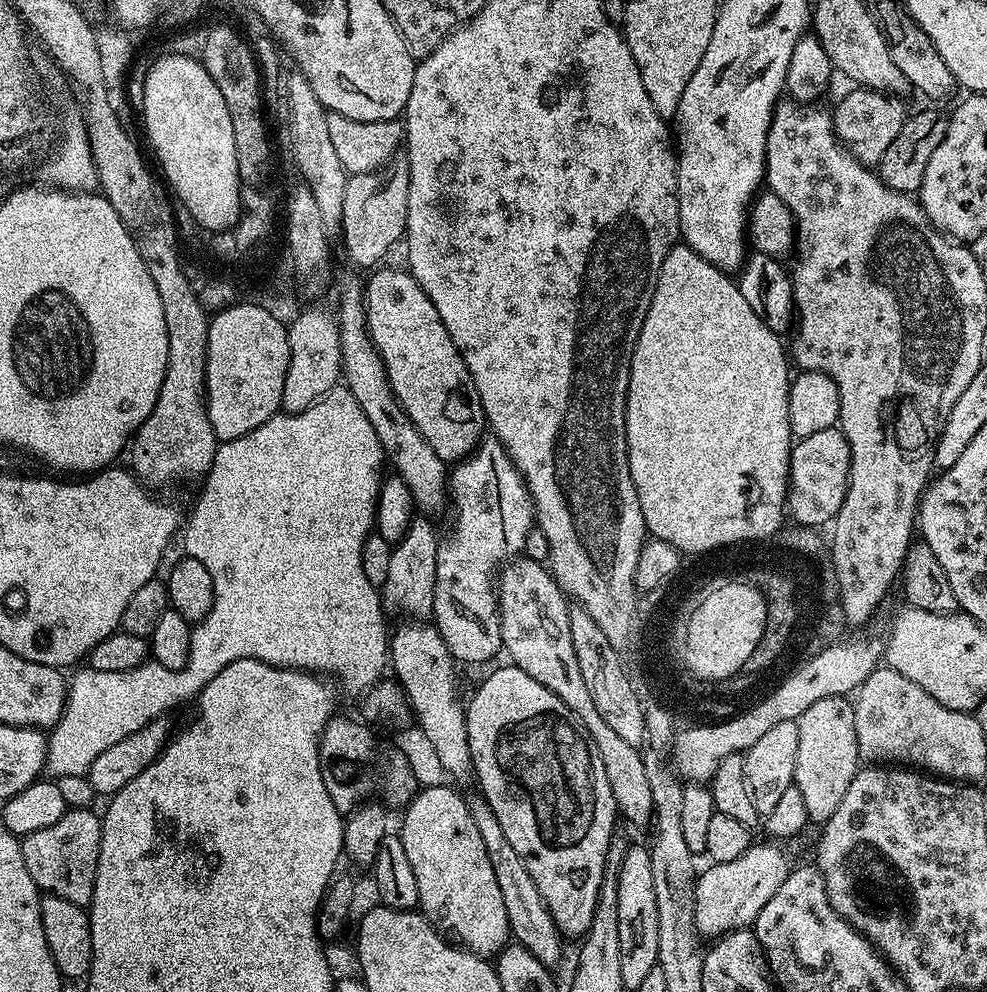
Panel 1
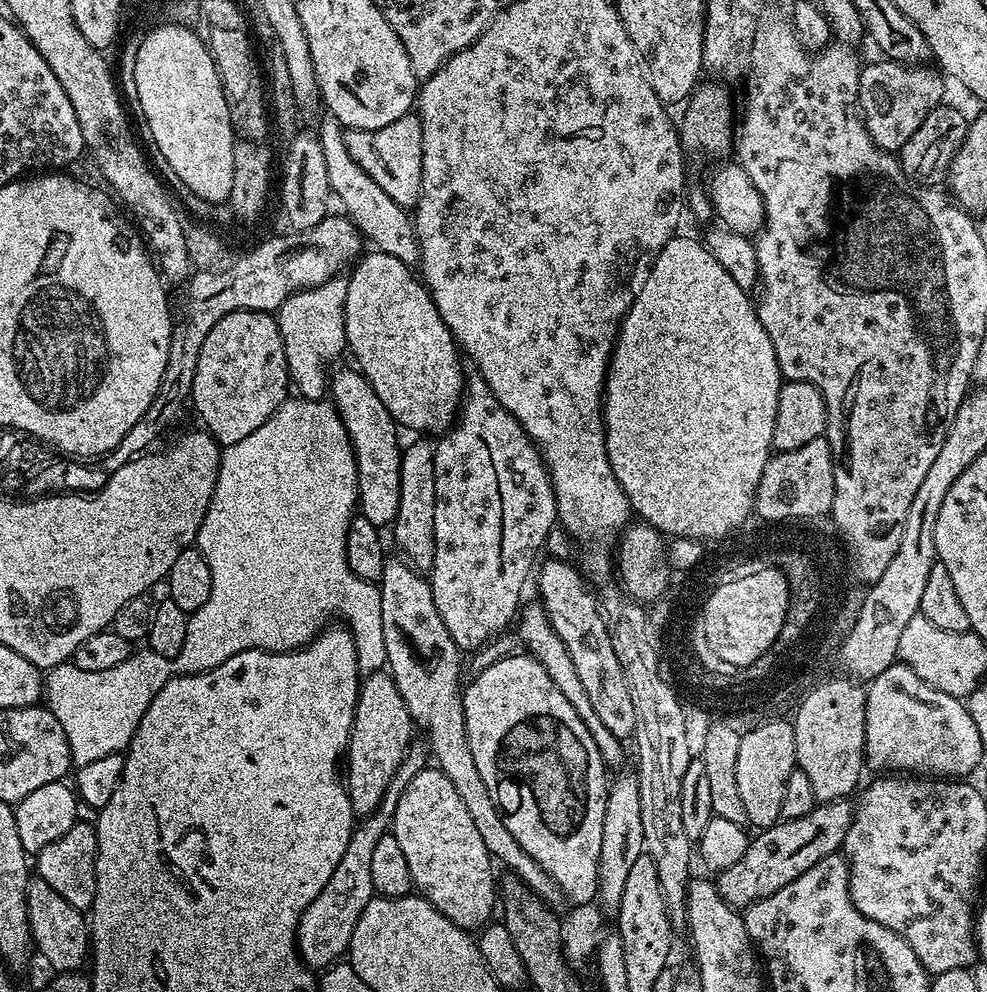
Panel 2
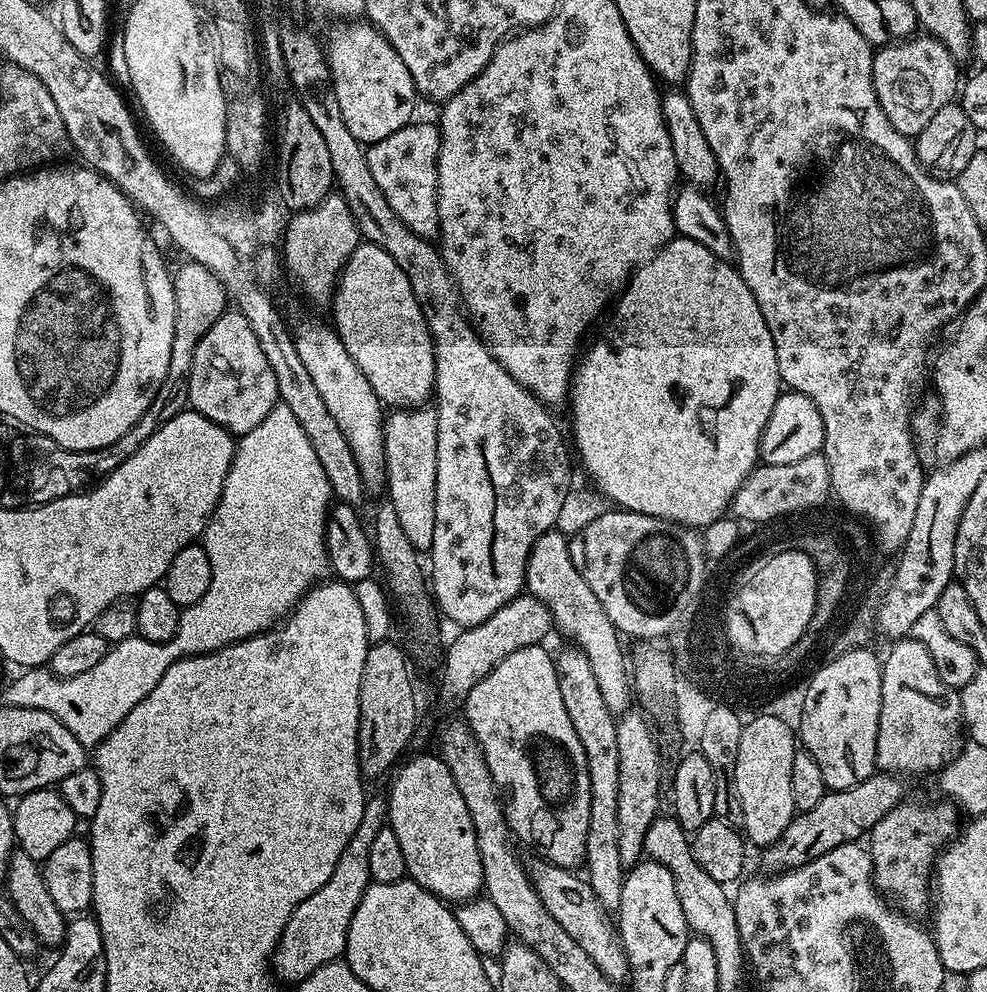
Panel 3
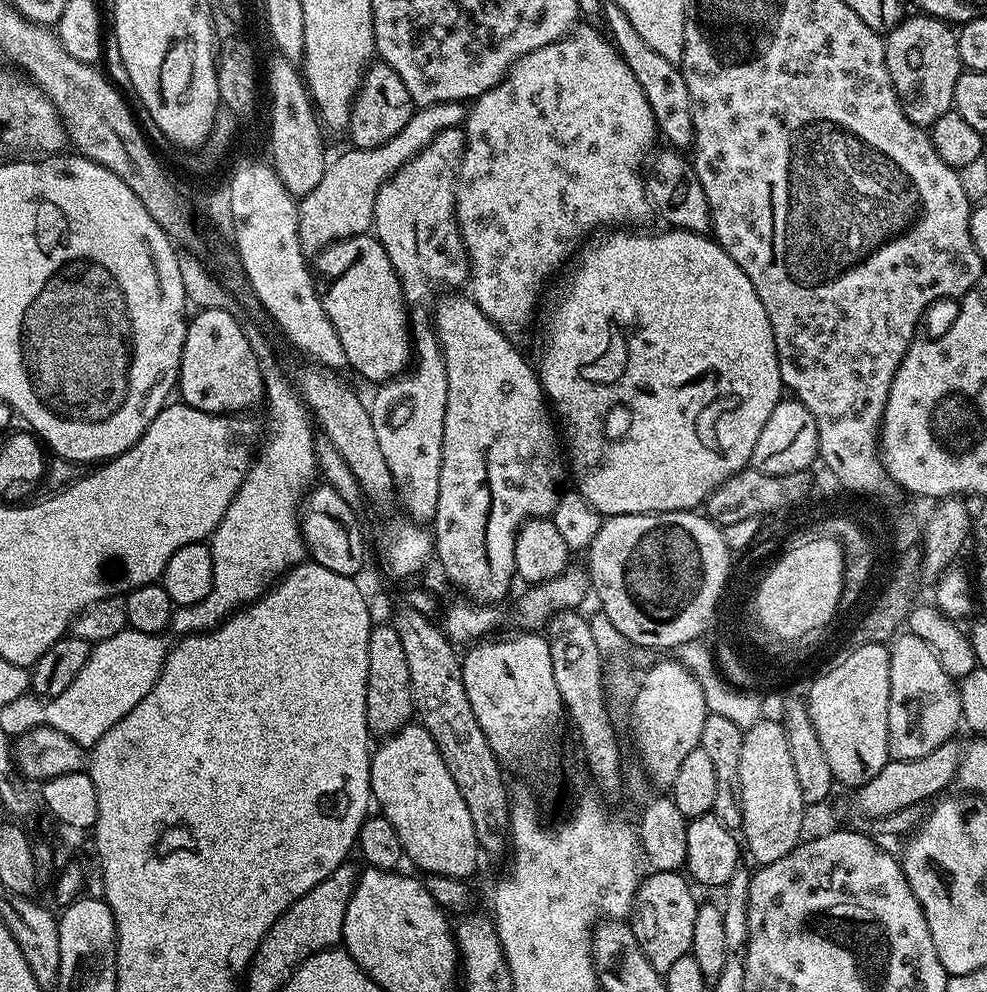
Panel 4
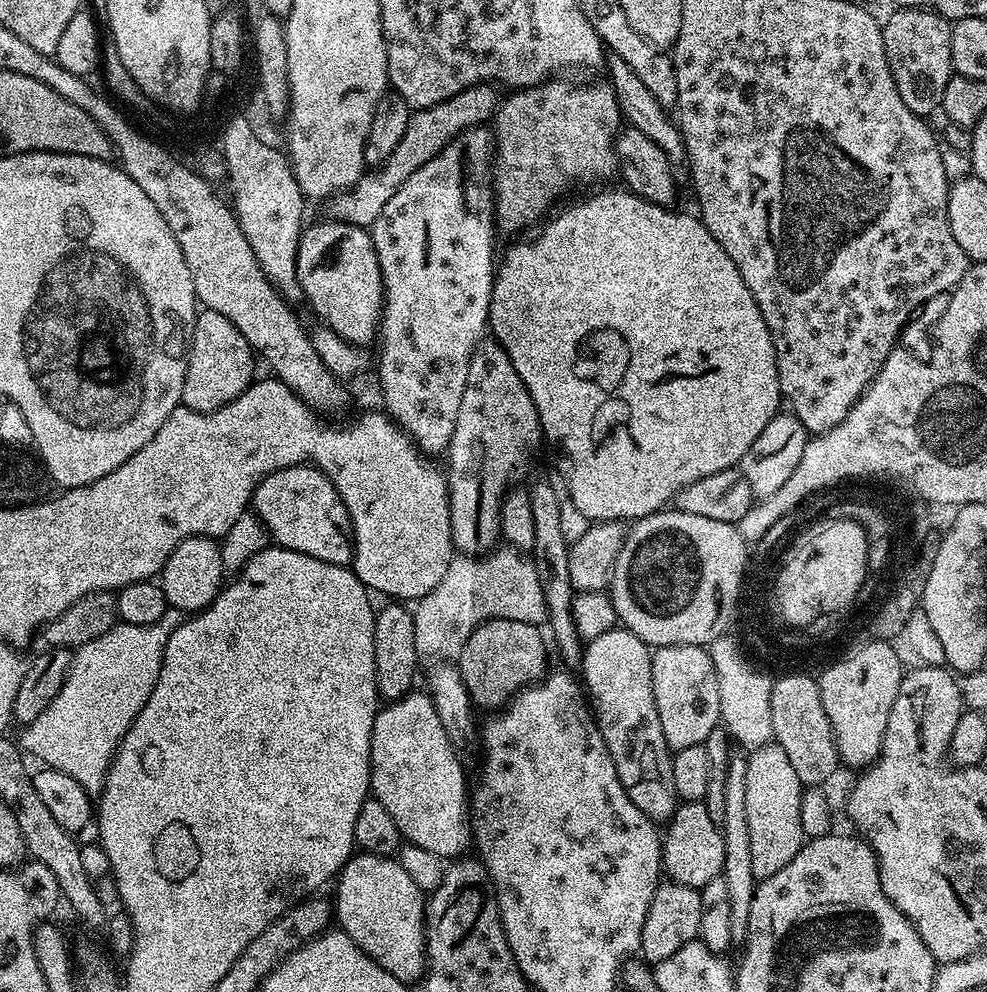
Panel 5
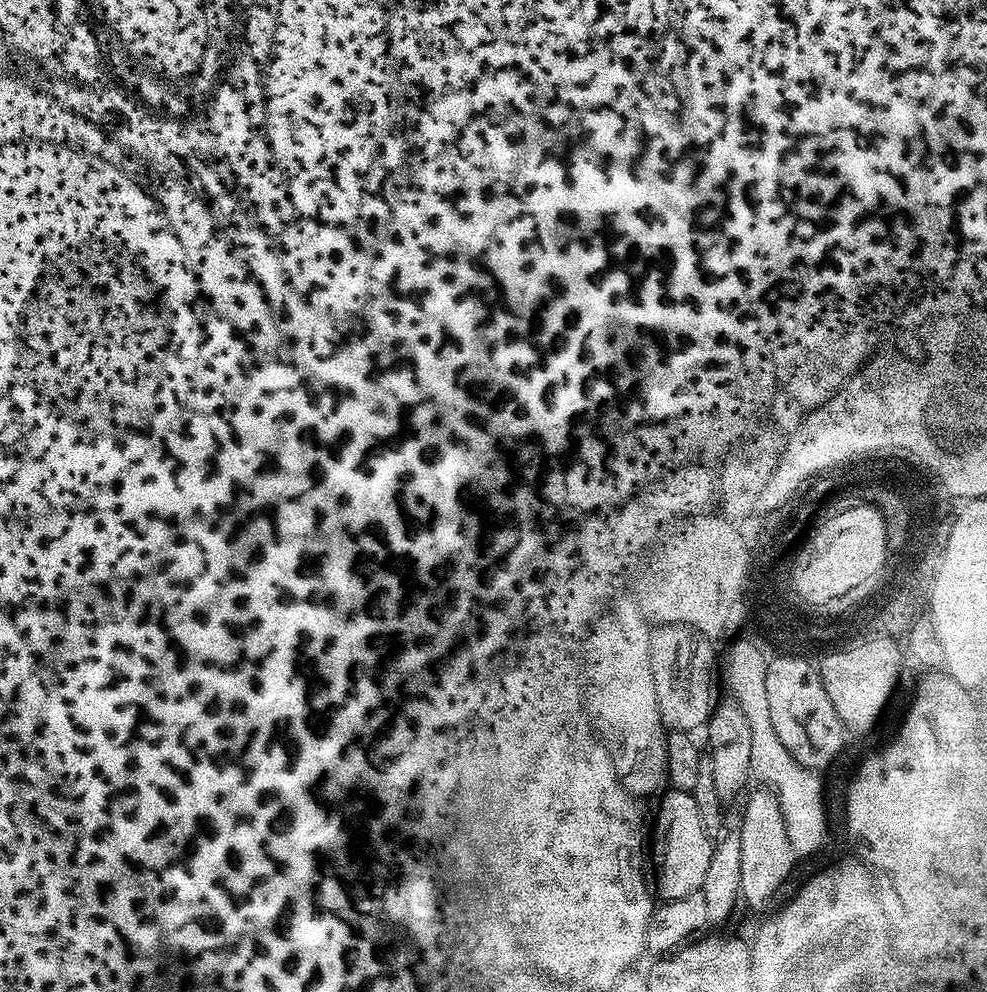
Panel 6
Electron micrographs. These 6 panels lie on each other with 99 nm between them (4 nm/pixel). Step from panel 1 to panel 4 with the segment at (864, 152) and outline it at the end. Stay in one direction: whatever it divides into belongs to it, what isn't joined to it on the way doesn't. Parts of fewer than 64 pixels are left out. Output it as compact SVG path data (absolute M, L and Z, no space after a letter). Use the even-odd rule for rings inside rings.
M923 14L909 15L887 33L884 41L886 70L910 122L930 126L942 118L942 114L953 111L954 86L962 71L956 38L953 25Z

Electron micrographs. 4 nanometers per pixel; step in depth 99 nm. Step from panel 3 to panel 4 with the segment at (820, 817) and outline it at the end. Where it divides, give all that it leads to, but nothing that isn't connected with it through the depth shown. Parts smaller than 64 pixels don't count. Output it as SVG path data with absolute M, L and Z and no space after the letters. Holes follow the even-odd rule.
M953 738L942 742L930 754L917 760L889 759L888 764L882 766L882 770L878 770L874 778L870 778L870 782L855 789L855 811L857 808L864 818L890 816L908 806L914 806L915 803L928 802L937 797L940 794L938 792L948 783L951 785L955 781L965 749L965 745L958 741L959 739Z

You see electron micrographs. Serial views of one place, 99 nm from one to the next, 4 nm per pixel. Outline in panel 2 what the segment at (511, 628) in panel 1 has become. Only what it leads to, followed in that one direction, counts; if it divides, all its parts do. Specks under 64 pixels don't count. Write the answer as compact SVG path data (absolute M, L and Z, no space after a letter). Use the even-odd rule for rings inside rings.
M539 602L525 603L518 613L519 624L520 640L522 643L528 644L527 655L533 656L538 662L542 662L542 666L546 666L546 674L550 674L550 678L554 678L554 686L558 686L558 690L562 690L566 702L570 702L570 706L574 706L574 710L582 718L586 730L590 730L605 765L609 769L622 767L625 745L617 736L610 734L610 730L606 730L606 726L602 726L598 714L594 714L594 706L590 706L590 698L586 694L586 689L582 687L582 681L578 679L578 670L574 670L574 662L570 662L570 650L566 650L562 638L558 638L554 626L550 626L550 618L546 614L543 604Z

